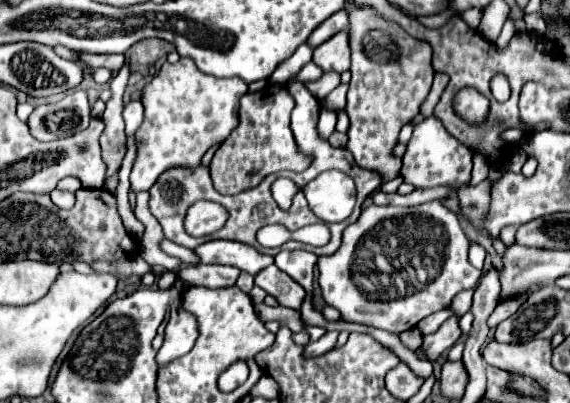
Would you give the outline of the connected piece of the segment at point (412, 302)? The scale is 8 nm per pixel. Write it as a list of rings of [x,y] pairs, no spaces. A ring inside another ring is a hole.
[[[439,200],[425,202],[413,208],[397,206],[367,206],[359,220],[343,230],[341,246],[331,256],[319,256],[319,286],[323,300],[341,312],[347,322],[357,322],[373,328],[401,334],[415,328],[425,316],[449,308],[451,300],[461,290],[473,290],[481,278],[481,270],[473,268],[469,258],[469,240],[463,234],[459,218]],[[377,226],[377,252],[389,260],[389,266],[377,266],[377,300],[369,300],[351,278],[355,248],[367,232]],[[389,236],[397,236],[397,248],[389,248]]]

